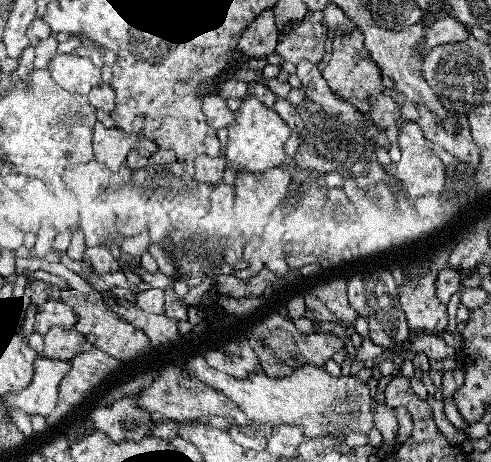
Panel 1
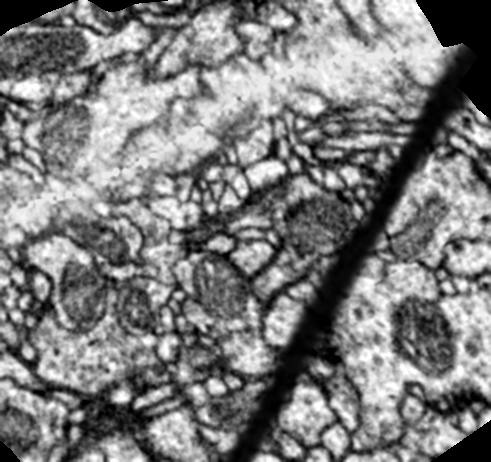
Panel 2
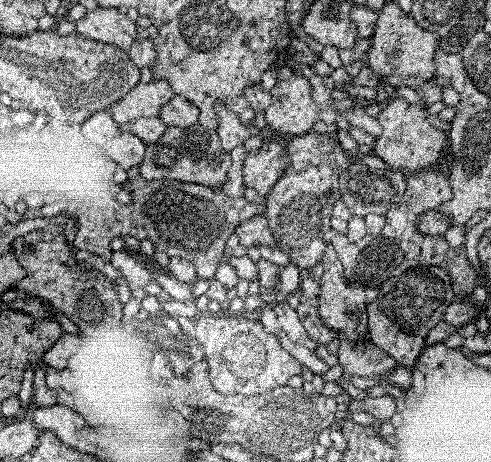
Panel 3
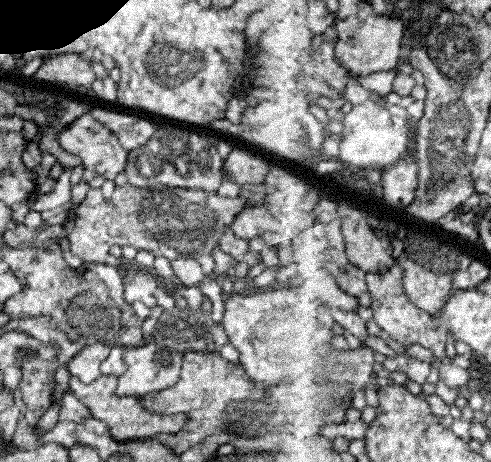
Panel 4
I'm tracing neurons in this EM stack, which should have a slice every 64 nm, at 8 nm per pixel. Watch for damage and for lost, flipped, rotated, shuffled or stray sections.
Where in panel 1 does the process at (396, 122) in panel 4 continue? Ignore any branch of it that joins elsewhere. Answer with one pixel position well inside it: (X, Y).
(419, 169)

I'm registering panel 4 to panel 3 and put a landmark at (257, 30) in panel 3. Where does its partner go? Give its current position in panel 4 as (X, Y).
(218, 64)

